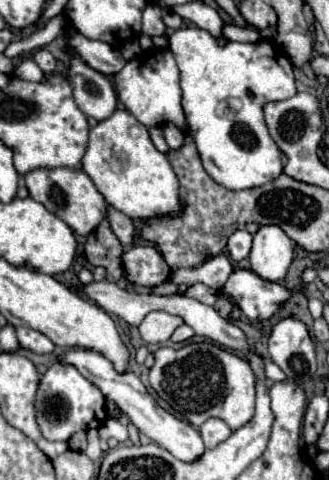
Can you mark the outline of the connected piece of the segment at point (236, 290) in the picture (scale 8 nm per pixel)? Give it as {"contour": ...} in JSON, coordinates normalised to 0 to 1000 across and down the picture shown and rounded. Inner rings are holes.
{"contour":[[[717,560],[681,594],[681,606],[687,619],[723,635],[760,669],[827,660],[881,619],[869,598],[802,585],[754,560]]]}

